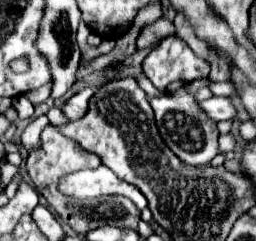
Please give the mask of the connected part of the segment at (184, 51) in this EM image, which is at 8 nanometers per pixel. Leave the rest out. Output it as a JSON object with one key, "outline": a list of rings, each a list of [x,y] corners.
{"outline":[[[167,36],[163,38],[151,52],[149,56],[143,60],[143,72],[145,76],[153,82],[153,86],[161,92],[173,92],[177,86],[185,86],[197,78],[205,78],[209,76],[209,62],[197,58],[197,54],[189,48],[189,44],[185,40],[181,40],[179,36]]]}

